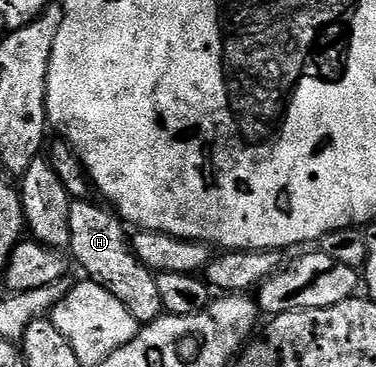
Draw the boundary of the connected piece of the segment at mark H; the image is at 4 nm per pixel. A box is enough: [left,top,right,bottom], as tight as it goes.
[67,199,164,326]

